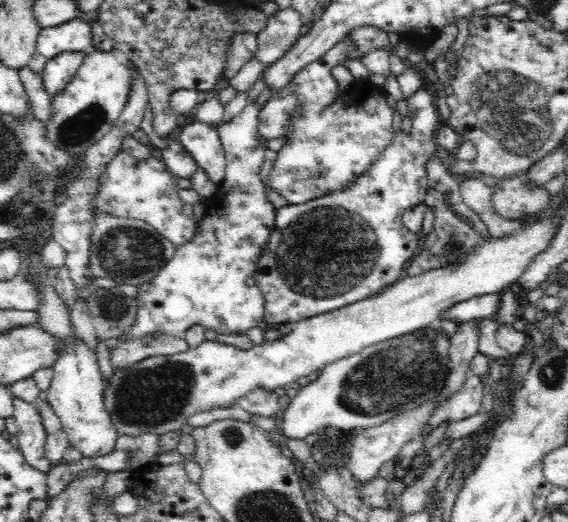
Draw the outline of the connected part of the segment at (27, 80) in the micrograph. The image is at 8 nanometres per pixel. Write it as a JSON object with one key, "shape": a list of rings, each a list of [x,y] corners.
{"shape":[[[23,67],[18,69],[18,76],[22,81],[25,93],[28,95],[35,119],[38,119],[41,123],[49,121],[49,115],[51,115],[51,108],[49,108],[51,95],[47,93],[43,85],[42,72],[37,73],[29,67]]]}

